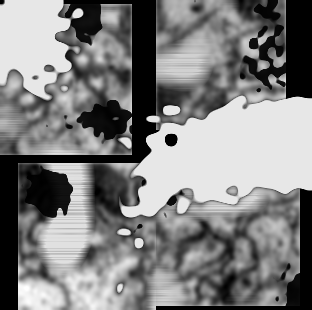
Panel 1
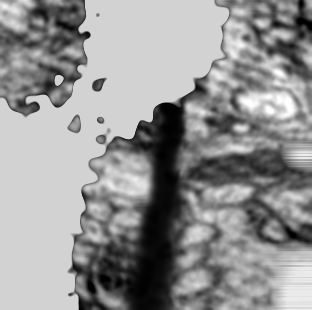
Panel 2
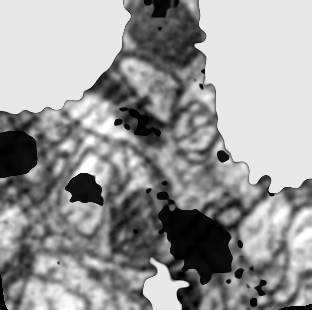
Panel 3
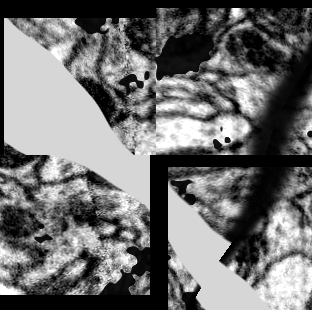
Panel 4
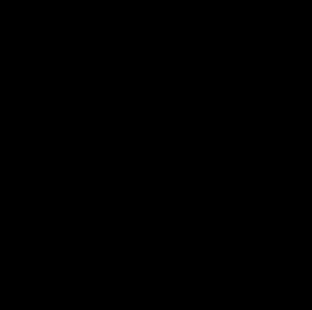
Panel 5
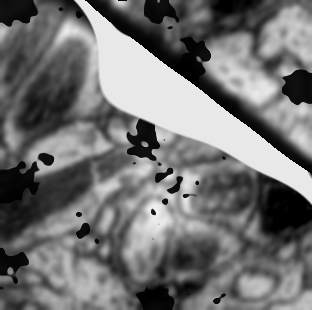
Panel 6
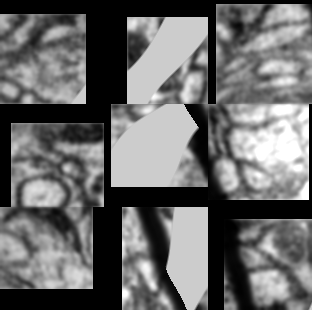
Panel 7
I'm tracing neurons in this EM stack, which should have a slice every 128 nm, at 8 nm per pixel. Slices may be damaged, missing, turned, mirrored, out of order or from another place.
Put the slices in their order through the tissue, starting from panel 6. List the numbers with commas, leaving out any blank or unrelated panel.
6, 3, 4, 1, 7, 2

